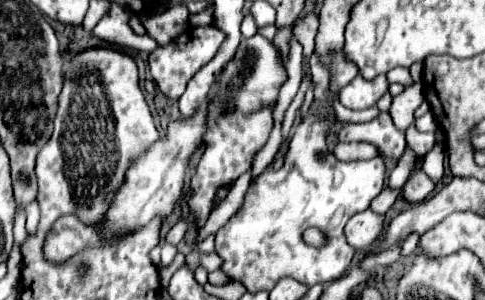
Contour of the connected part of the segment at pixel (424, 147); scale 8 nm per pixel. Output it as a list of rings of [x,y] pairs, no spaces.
[[[411,124],[406,130],[406,142],[417,155],[426,155],[435,145],[435,135],[433,133],[421,133],[416,130],[415,124]]]

